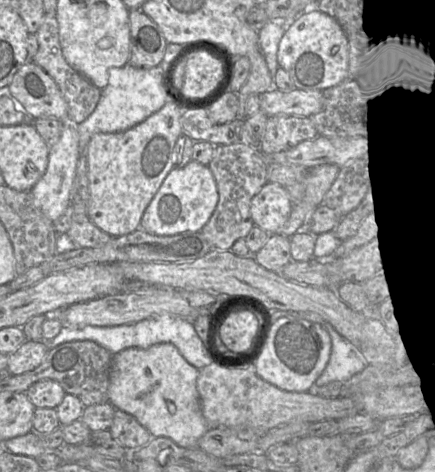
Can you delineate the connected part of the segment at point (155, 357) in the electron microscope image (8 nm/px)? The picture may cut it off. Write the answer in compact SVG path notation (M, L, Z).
M159 343L146 349L127 348L113 355L108 402L116 409L133 415L153 437L170 438L188 449L198 448L199 439L210 429L203 416L196 387L198 375L199 370L189 364L172 343Z

